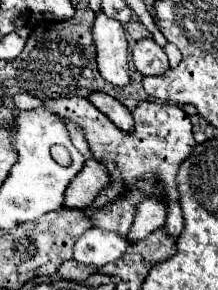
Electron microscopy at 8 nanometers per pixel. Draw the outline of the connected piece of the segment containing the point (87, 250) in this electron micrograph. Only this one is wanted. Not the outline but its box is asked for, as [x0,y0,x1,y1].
[74,228,128,266]

